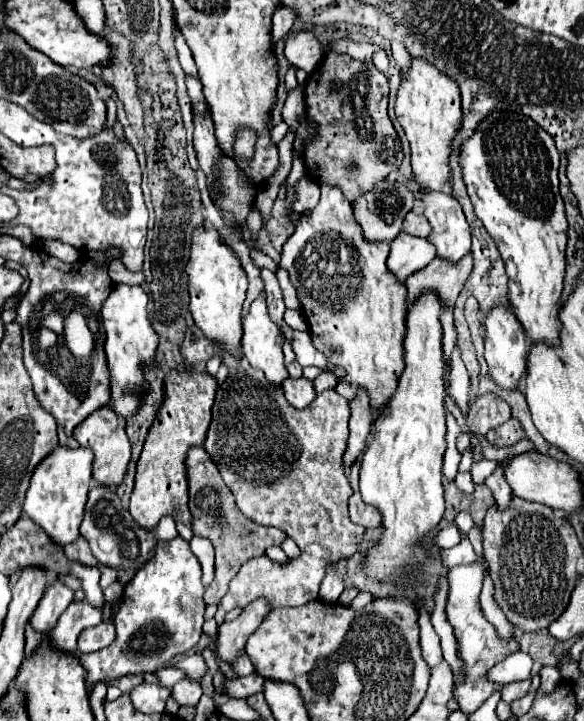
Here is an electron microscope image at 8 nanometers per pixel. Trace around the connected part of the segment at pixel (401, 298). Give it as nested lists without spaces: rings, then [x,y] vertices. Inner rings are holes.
[[[322,185],[321,188],[321,200],[319,204],[315,206],[315,210],[311,212],[311,216],[301,216],[301,222],[297,224],[295,232],[291,234],[291,238],[285,242],[283,246],[283,252],[281,252],[281,266],[289,272],[289,278],[291,278],[291,284],[295,286],[297,290],[297,296],[299,296],[299,302],[301,302],[301,312],[305,314],[305,320],[309,324],[309,332],[311,332],[311,340],[313,340],[313,346],[327,358],[327,366],[329,368],[343,368],[345,370],[345,376],[339,380],[335,392],[341,394],[343,398],[347,400],[353,400],[359,392],[359,388],[363,388],[369,398],[371,398],[371,408],[373,412],[379,412],[379,408],[383,408],[383,404],[387,404],[387,396],[391,396],[391,392],[395,392],[395,384],[399,382],[399,372],[403,372],[403,336],[405,336],[405,330],[407,330],[407,310],[409,310],[409,302],[407,302],[407,290],[405,286],[395,280],[395,276],[389,274],[387,266],[385,266],[385,260],[387,260],[387,254],[389,254],[389,244],[387,242],[379,242],[379,244],[369,244],[365,238],[363,238],[363,232],[359,228],[359,224],[355,222],[355,216],[353,216],[353,208],[351,204],[347,202],[347,198],[339,192],[339,188],[331,188],[329,185]]]

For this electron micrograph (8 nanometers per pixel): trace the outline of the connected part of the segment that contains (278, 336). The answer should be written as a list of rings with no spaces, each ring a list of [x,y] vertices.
[[[265,296],[257,298],[251,304],[249,314],[243,318],[241,348],[249,364],[253,368],[259,368],[271,384],[283,384],[283,380],[289,378],[287,368],[283,364],[283,342],[283,332],[269,318]]]

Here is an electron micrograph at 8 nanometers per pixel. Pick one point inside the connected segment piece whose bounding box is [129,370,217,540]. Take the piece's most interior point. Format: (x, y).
(160, 488)

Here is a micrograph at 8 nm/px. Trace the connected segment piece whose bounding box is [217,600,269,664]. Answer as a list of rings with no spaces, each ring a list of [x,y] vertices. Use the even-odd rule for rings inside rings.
[[[255,600],[253,604],[243,608],[237,620],[223,622],[219,626],[217,656],[227,664],[233,664],[245,652],[247,638],[257,630],[267,612],[267,600]]]

